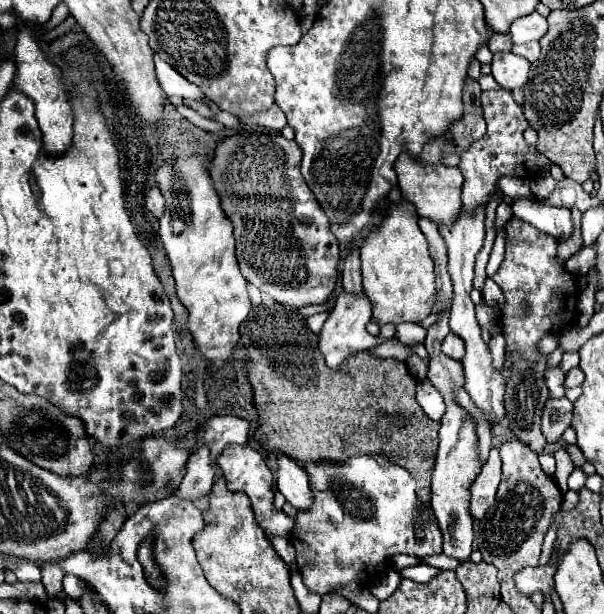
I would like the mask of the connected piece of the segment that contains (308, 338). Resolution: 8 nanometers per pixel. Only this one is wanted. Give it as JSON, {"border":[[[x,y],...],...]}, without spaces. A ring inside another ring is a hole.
{"border":[[[278,303],[256,307],[242,323],[240,335],[250,357],[250,361],[246,363],[246,371],[254,389],[254,405],[260,415],[254,439],[262,447],[266,447],[266,451],[288,455],[302,467],[320,461],[346,463],[346,459],[354,455],[386,453],[394,457],[400,467],[412,473],[412,477],[416,479],[416,493],[420,501],[428,505],[430,473],[438,449],[440,423],[432,421],[416,403],[416,379],[406,363],[400,363],[396,359],[380,359],[370,353],[358,353],[348,357],[344,369],[326,369],[324,357],[316,345],[318,337],[306,327],[306,319],[300,317],[296,309],[288,309]],[[386,413],[402,413],[402,417],[410,415],[412,421],[406,421],[406,425],[398,425],[398,429],[390,429],[390,425],[382,421]]]}

